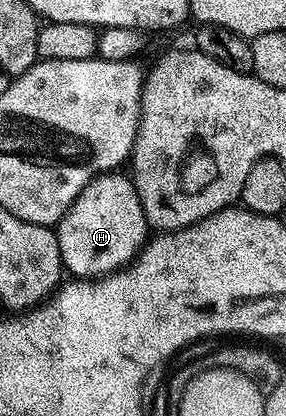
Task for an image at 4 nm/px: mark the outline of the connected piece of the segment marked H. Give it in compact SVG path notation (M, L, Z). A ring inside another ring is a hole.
M103 173L96 176L72 201L68 213L56 225L58 244L62 266L67 272L71 271L74 279L97 279L112 271L120 271L127 263L133 263L138 258L139 251L146 246L152 228L146 222L144 205L140 205L140 197L134 188L133 178L129 174Z

